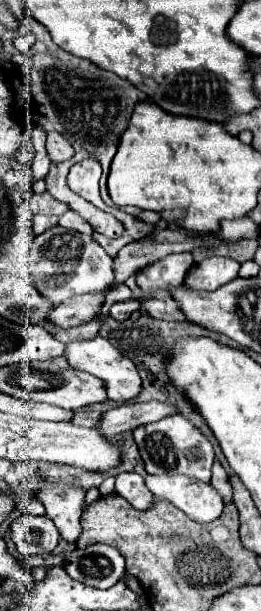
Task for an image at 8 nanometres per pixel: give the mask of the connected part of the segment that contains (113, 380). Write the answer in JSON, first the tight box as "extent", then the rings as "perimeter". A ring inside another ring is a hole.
{"extent":[64,335,142,401],"perimeter":[[[96,335],[94,339],[78,339],[78,341],[66,343],[64,345],[64,357],[68,359],[68,363],[74,369],[86,371],[86,373],[102,379],[106,393],[108,393],[108,399],[112,399],[112,401],[128,401],[140,393],[142,379],[140,379],[134,363],[100,335]]]}

